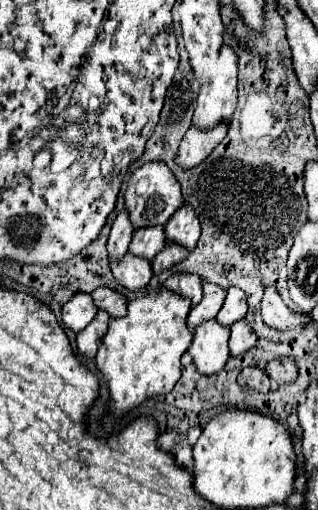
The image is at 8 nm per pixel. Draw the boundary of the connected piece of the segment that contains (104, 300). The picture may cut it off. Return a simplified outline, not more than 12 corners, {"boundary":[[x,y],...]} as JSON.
{"boundary":[[113,288],[91,294],[97,308],[113,318],[127,314],[127,298]]}

